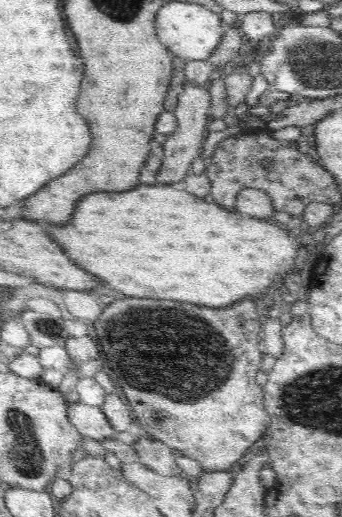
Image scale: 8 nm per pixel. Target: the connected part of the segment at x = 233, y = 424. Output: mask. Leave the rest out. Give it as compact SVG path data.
M122 298L122 300L110 302L110 306L107 306L100 313L100 316L93 321L96 338L98 338L100 346L102 346L100 350L104 352L104 356L102 356L104 358L103 370L108 370L108 366L110 366L111 377L118 380L118 386L124 390L126 398L130 401L131 412L140 426L139 431L153 440L166 444L170 449L196 460L205 472L237 471L237 462L248 452L248 448L258 444L260 441L258 438L264 435L268 424L270 424L268 412L264 410L262 387L256 383L258 360L262 360L264 353L258 350L261 324L254 301L252 298L244 298L240 302L234 302L232 308L213 309L212 307L206 308L206 306L202 306L204 308L202 312L192 312L192 304L186 304L186 302L148 300L148 298Z

